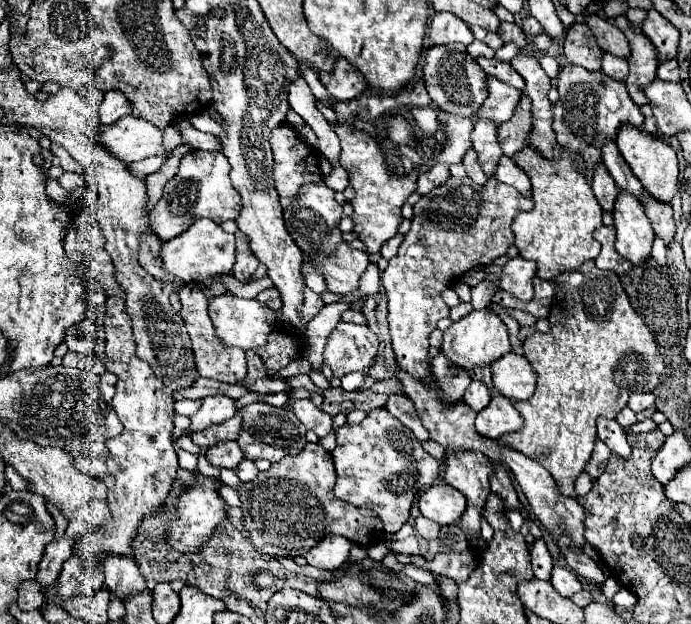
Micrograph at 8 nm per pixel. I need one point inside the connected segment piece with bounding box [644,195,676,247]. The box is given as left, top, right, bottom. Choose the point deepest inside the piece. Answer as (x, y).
(660, 215)

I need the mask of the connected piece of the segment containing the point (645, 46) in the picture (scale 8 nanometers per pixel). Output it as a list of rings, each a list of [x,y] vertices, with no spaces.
[[[616,17],[614,19],[616,27],[626,35],[632,55],[628,57],[628,65],[630,65],[630,75],[626,79],[626,87],[630,97],[636,101],[638,107],[648,103],[648,97],[644,93],[644,87],[650,85],[650,81],[656,79],[656,69],[658,69],[658,61],[656,61],[656,51],[654,45],[650,41],[646,41],[648,37],[640,31],[634,31],[628,23],[628,19]]]

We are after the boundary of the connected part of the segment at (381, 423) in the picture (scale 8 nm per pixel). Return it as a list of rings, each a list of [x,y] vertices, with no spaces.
[[[374,409],[360,425],[342,425],[336,431],[338,445],[332,451],[338,481],[334,495],[356,507],[378,513],[384,531],[394,533],[410,519],[410,507],[420,489],[430,487],[440,475],[440,463],[430,457],[414,433],[386,409]]]

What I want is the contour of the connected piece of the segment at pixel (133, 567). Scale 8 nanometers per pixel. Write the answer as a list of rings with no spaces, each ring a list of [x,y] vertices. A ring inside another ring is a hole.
[[[120,555],[104,557],[104,587],[114,593],[120,601],[126,597],[134,597],[146,589],[144,575],[140,573],[136,561]]]

